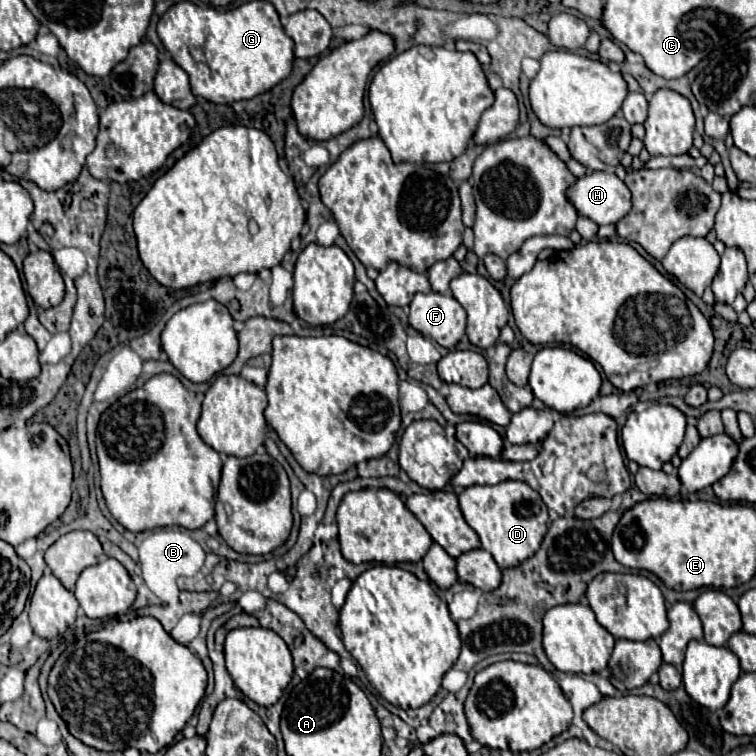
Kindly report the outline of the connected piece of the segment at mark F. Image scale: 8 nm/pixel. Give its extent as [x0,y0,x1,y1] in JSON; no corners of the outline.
[408,293,466,349]

